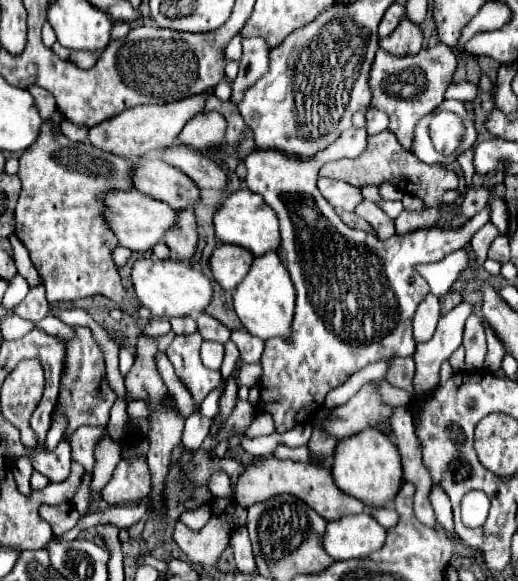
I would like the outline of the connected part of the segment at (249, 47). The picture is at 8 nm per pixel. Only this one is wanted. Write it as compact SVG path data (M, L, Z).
M245 38L243 40L243 56L239 62L239 74L233 84L231 100L237 104L243 98L243 92L267 72L269 66L269 46L261 38Z

